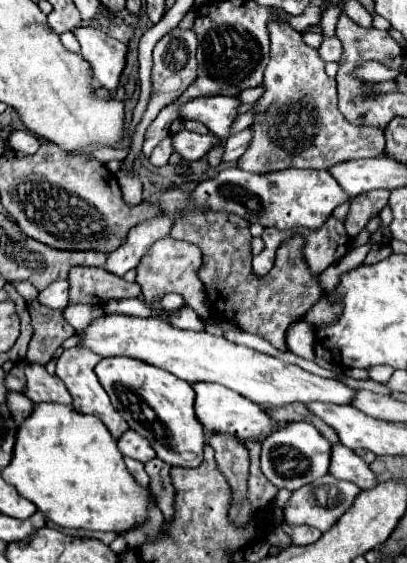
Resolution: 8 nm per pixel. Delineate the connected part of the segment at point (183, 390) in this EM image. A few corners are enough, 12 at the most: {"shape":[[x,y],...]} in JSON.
{"shape":[[134,358],[94,372],[160,460],[202,462],[186,380]]}

